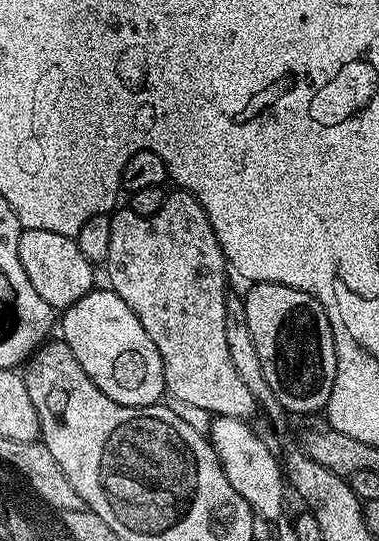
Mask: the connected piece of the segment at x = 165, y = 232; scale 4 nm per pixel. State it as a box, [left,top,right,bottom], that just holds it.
[104,188,256,419]

